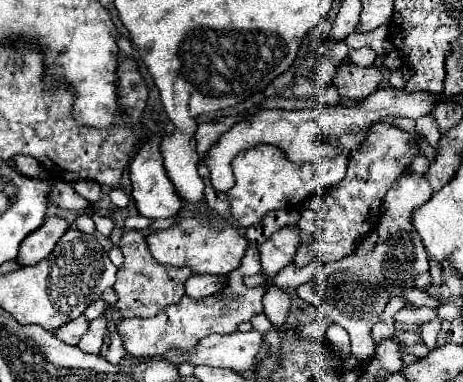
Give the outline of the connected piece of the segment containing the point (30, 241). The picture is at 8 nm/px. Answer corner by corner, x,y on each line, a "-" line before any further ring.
47,218
45,224
37,232
33,232
33,236
29,236
21,242
17,264
19,266
35,266
39,260
47,258
67,228
69,228
69,224
65,220

